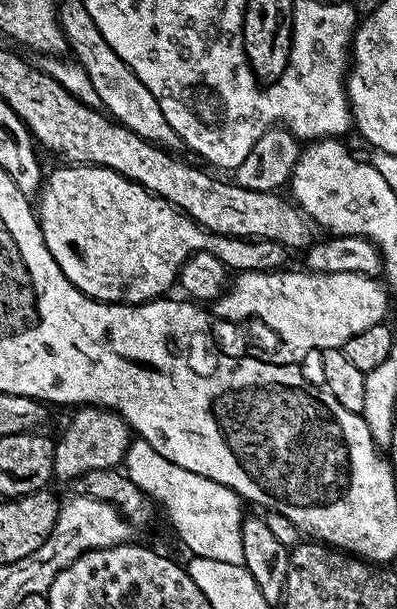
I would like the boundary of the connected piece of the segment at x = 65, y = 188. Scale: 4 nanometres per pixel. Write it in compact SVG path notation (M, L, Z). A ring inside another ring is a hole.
M65 164L62 167L62 170L55 171L50 178L48 175L44 179L39 191L41 207L38 205L35 210L37 221L41 223L43 240L63 276L76 290L97 302L136 304L152 302L154 298L168 295L172 291L169 289L174 289L182 264L201 251L213 254L229 272L277 272L286 265L286 247L278 242L228 238L222 234L206 233L170 202L164 202L160 196L144 190L139 183L124 178L119 172L84 164Z

